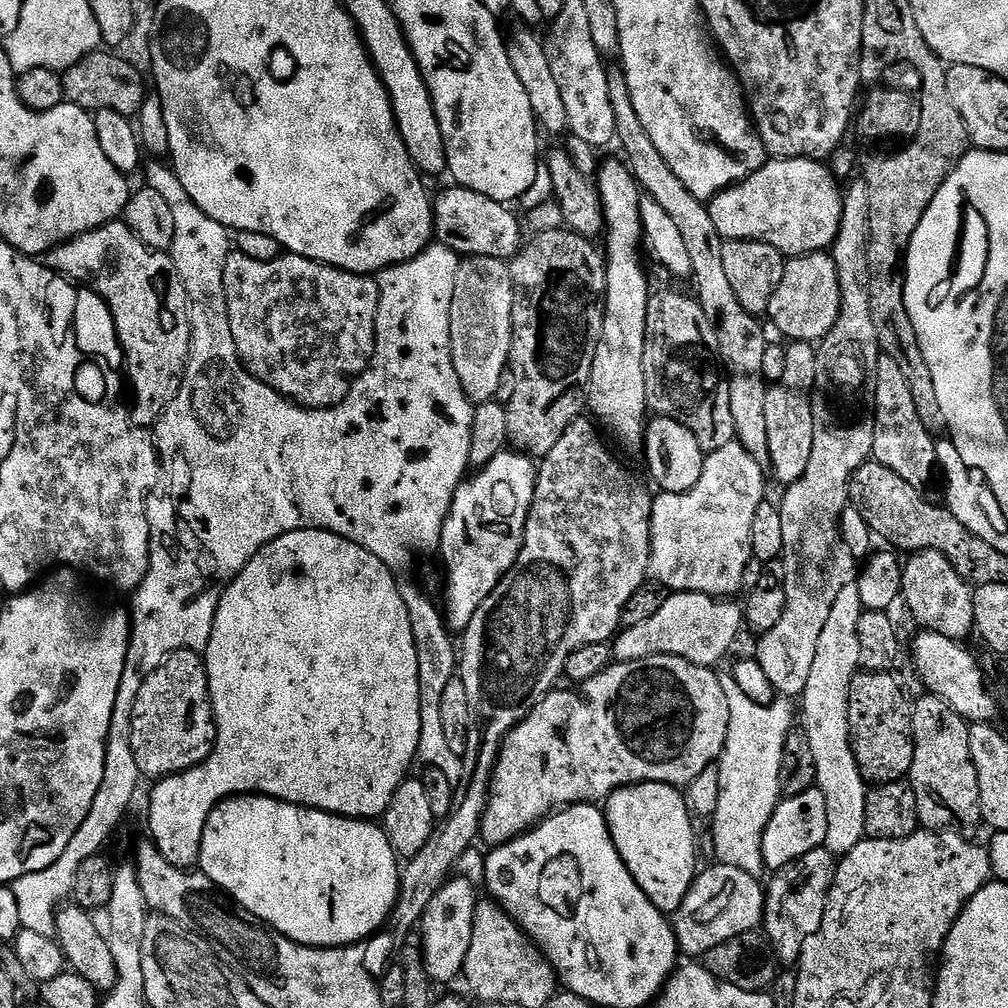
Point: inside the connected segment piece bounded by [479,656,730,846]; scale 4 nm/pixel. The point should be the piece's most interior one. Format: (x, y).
(662, 720)

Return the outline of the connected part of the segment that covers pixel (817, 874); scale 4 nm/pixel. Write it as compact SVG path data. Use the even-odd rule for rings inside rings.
M827 848L810 850L802 858L785 868L779 869L772 881L767 881L764 893L764 922L762 932L771 942L772 949L776 951L777 961L784 966L797 963L806 946L806 942L822 926L822 918L826 914L828 895L836 877L837 857L833 856Z

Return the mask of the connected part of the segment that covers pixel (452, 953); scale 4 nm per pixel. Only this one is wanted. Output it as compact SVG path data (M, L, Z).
M462 875L445 880L442 890L434 894L430 906L426 906L424 917L420 919L418 935L424 940L424 961L433 985L461 979L466 954L470 954L470 938L474 938L474 914L478 903L476 888L473 881Z

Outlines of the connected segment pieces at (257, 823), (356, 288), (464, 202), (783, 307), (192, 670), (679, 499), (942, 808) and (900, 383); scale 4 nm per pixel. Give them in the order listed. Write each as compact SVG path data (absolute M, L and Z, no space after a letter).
M230 796L210 814L202 834L202 846L198 861L199 871L216 883L218 888L227 892L236 903L241 904L250 914L254 914L263 924L275 932L280 932L296 944L308 944L312 948L343 948L345 944L358 944L376 935L385 927L388 917L396 908L396 899L400 897L401 861L398 859L388 835L379 823L367 820L352 820L349 816L335 816L333 812L319 812L316 808L301 808L298 804L287 804L275 800L273 796Z
M234 250L228 256L224 285L226 286L226 306L230 310L230 334L234 334L234 346L238 346L240 361L244 363L244 368L251 376L266 382L266 386L270 386L278 394L291 400L293 404L298 404L302 408L333 408L335 404L340 404L346 398L346 394L350 394L352 384L371 365L372 355L376 349L376 315L380 305L379 283L368 274L347 272L301 256L280 255L284 256L276 256L273 260L255 260L254 257L247 256L240 250Z
M451 186L439 197L435 197L432 206L432 227L434 236L439 243L445 244L450 250L454 250L457 256L467 258L469 256L485 256L486 258L498 258L508 262L513 256L519 254L522 245L525 243L525 225L511 211L509 205L494 202L494 198L486 198L486 194L478 194L469 188Z
M821 251L792 258L785 263L782 282L778 282L774 298L770 298L766 316L785 336L785 341L819 342L834 330L834 322L838 322L841 310L842 290L834 258L827 251Z
M189 648L170 654L138 690L132 715L132 749L141 777L177 776L212 753L216 745L216 719L210 698L203 655Z
M733 442L715 448L712 452L707 453L702 466L702 478L688 492L660 492L652 502L652 553L650 554L650 576L657 584L665 584L672 592L701 592L707 596L717 598L732 598L737 594L740 587L743 589L744 571L748 568L748 563L753 563L751 530L754 525L755 511L758 510L760 503L766 500L764 494L764 472L765 469L751 456L739 442Z
M924 694L912 708L914 762L907 779L918 798L920 828L929 832L965 830L981 823L978 770L970 756L970 724L942 698Z
M881 355L878 366L878 390L875 391L875 432L873 459L898 474L910 486L923 489L935 474L936 443L922 422L918 421L918 410L914 407L914 396L910 384L894 358Z

